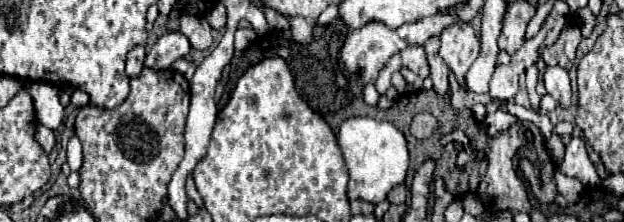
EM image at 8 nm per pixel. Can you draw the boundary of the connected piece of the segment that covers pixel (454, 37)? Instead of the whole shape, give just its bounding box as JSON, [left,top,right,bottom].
[440,22,480,92]

